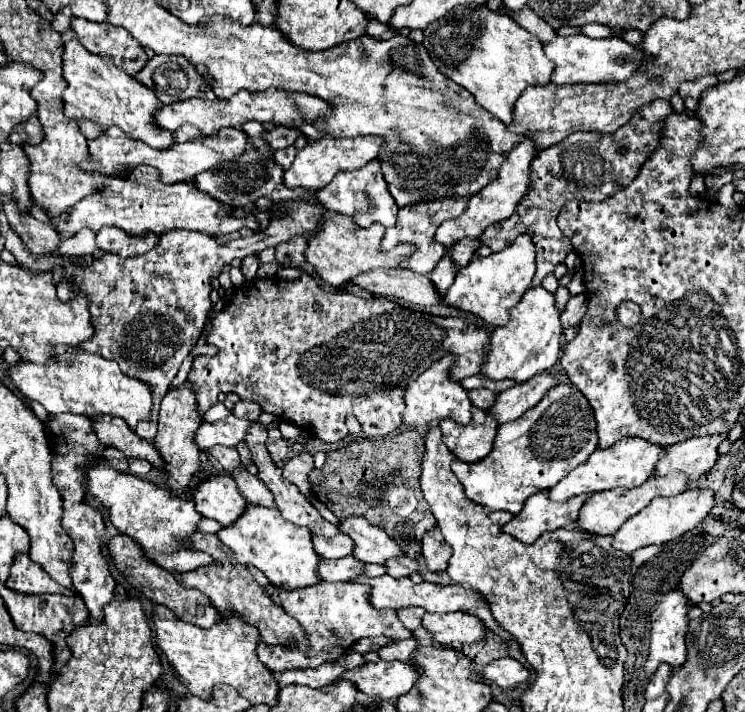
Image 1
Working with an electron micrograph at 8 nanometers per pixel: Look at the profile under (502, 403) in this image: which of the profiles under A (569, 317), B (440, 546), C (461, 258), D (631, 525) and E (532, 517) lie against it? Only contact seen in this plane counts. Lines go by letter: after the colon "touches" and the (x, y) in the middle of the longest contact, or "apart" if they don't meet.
A: apart
B: apart
C: apart
D: apart
E: apart

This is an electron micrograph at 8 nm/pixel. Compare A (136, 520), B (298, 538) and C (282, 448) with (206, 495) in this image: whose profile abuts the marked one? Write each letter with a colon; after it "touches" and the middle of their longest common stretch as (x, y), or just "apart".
A: touches (195, 508)
B: touches (237, 517)
C: apart

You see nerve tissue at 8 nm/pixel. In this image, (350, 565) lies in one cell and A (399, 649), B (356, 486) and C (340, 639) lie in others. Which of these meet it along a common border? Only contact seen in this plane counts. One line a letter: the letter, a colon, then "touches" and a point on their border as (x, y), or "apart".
A: apart
B: apart
C: touches (336, 581)

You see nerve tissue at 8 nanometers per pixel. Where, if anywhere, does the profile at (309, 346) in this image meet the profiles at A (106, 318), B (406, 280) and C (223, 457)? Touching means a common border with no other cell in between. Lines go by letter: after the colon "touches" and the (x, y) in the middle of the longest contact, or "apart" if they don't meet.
A: touches (208, 313)
B: touches (384, 297)
C: apart

